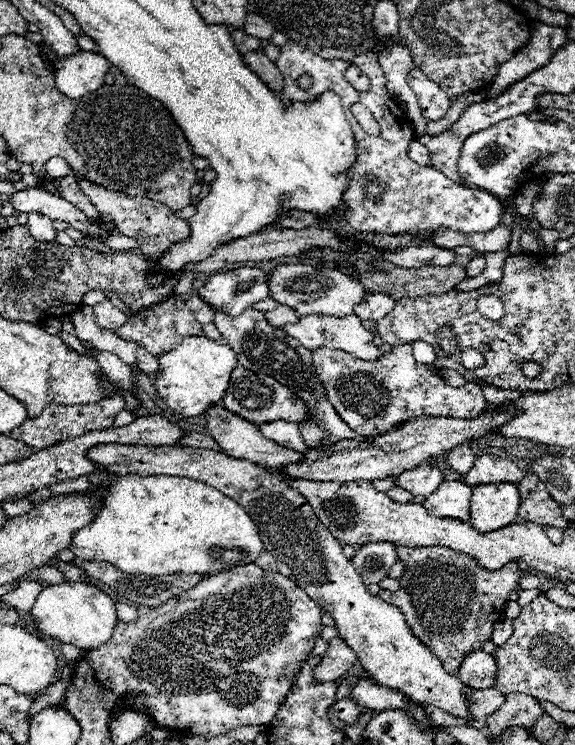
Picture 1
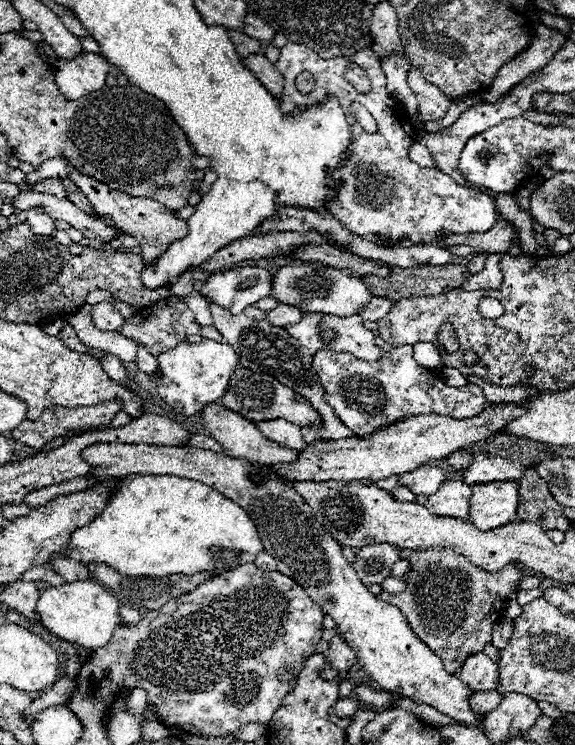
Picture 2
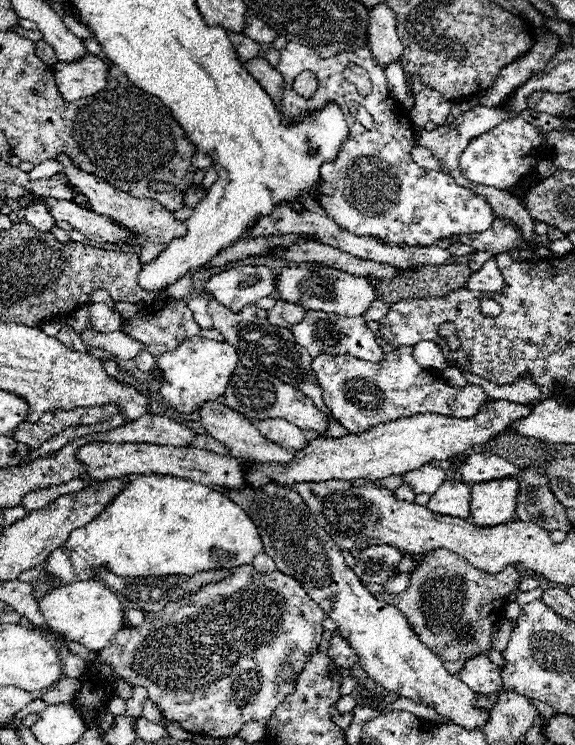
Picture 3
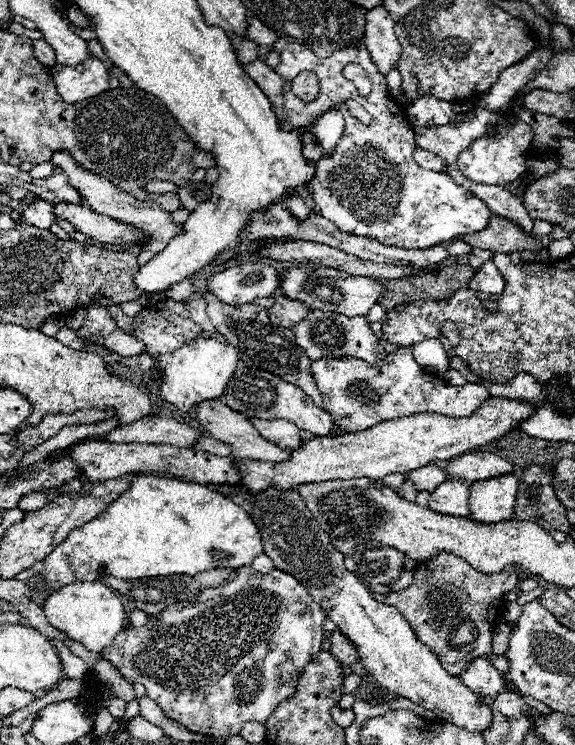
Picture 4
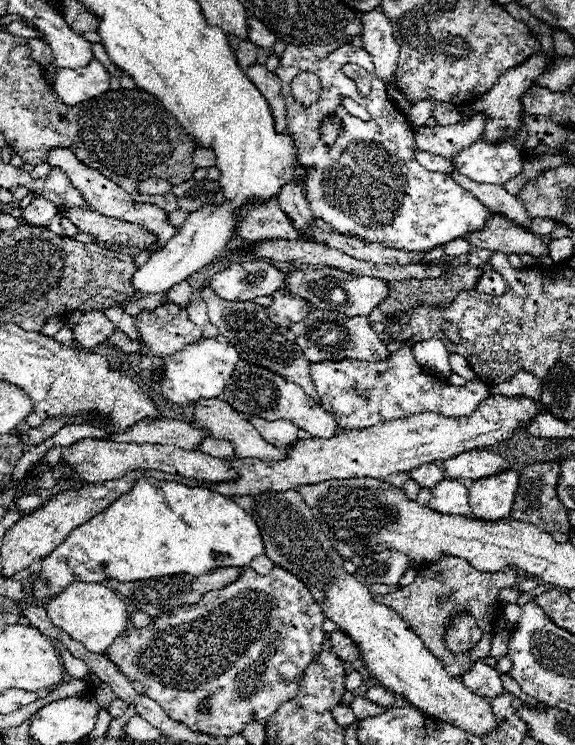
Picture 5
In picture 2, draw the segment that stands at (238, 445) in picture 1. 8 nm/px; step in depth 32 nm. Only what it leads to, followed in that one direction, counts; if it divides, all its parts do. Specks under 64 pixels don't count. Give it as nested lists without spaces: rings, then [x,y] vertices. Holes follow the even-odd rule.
[[[212,402],[212,404],[206,404],[204,410],[202,410],[202,424],[204,428],[210,432],[210,436],[214,440],[218,440],[224,448],[226,448],[226,454],[232,456],[232,458],[242,458],[242,460],[248,460],[252,464],[280,464],[280,462],[292,462],[296,458],[296,450],[288,450],[288,448],[282,448],[280,444],[272,442],[272,440],[266,440],[262,436],[262,432],[252,424],[248,422],[246,418],[242,418],[240,414],[232,412],[230,408],[218,404],[218,402]]]

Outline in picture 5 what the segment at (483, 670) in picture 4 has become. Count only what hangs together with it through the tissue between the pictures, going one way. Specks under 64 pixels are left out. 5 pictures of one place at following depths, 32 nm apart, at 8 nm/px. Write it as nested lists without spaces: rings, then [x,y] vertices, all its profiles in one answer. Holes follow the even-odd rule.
[[[478,660],[474,668],[466,672],[462,676],[462,682],[466,684],[466,688],[470,688],[476,696],[482,696],[482,698],[496,698],[504,694],[504,686],[498,672],[490,668],[484,660]]]

